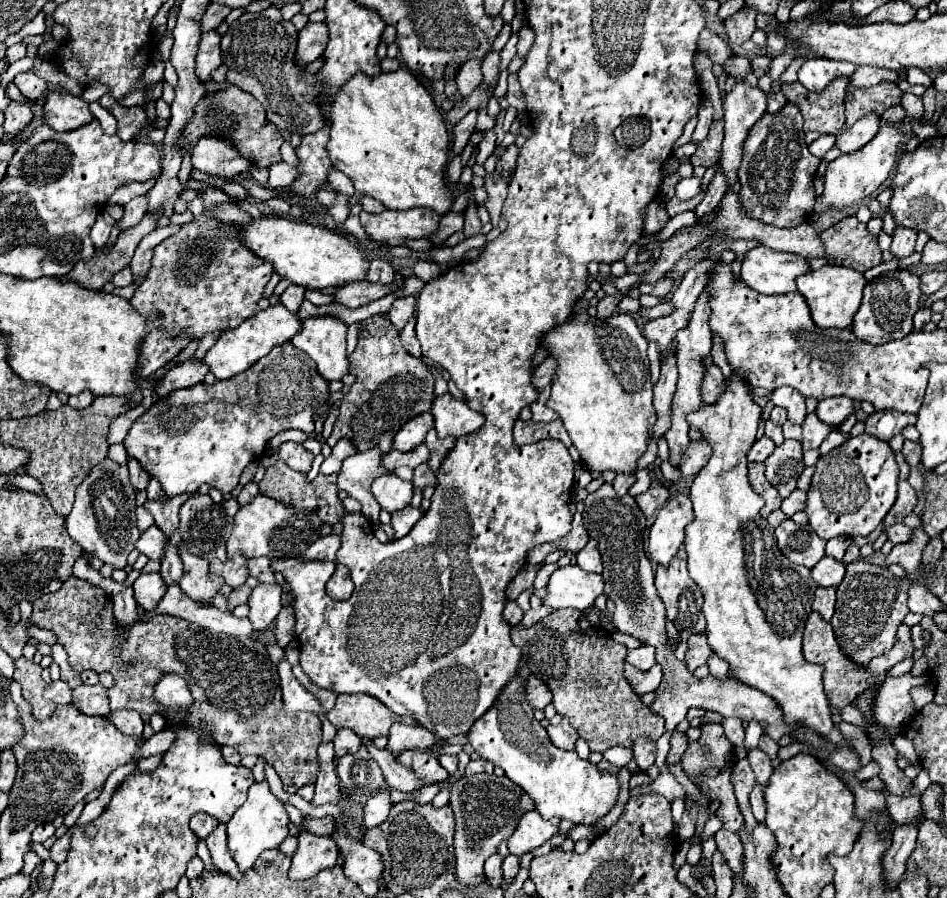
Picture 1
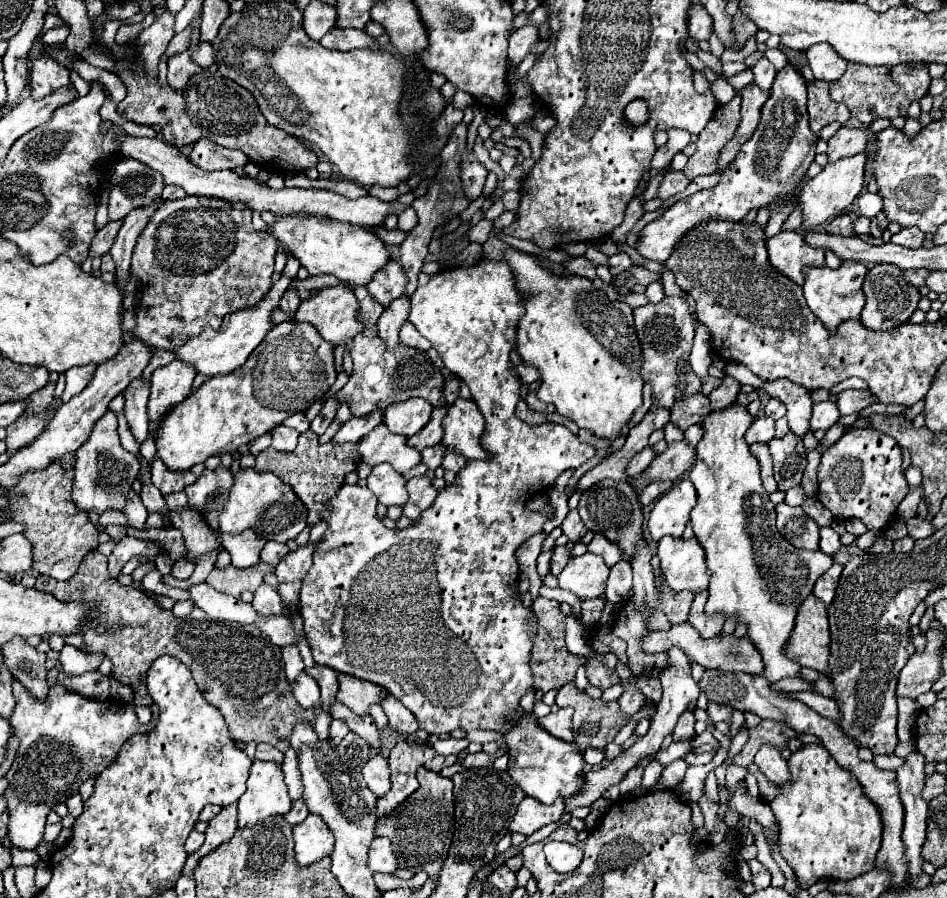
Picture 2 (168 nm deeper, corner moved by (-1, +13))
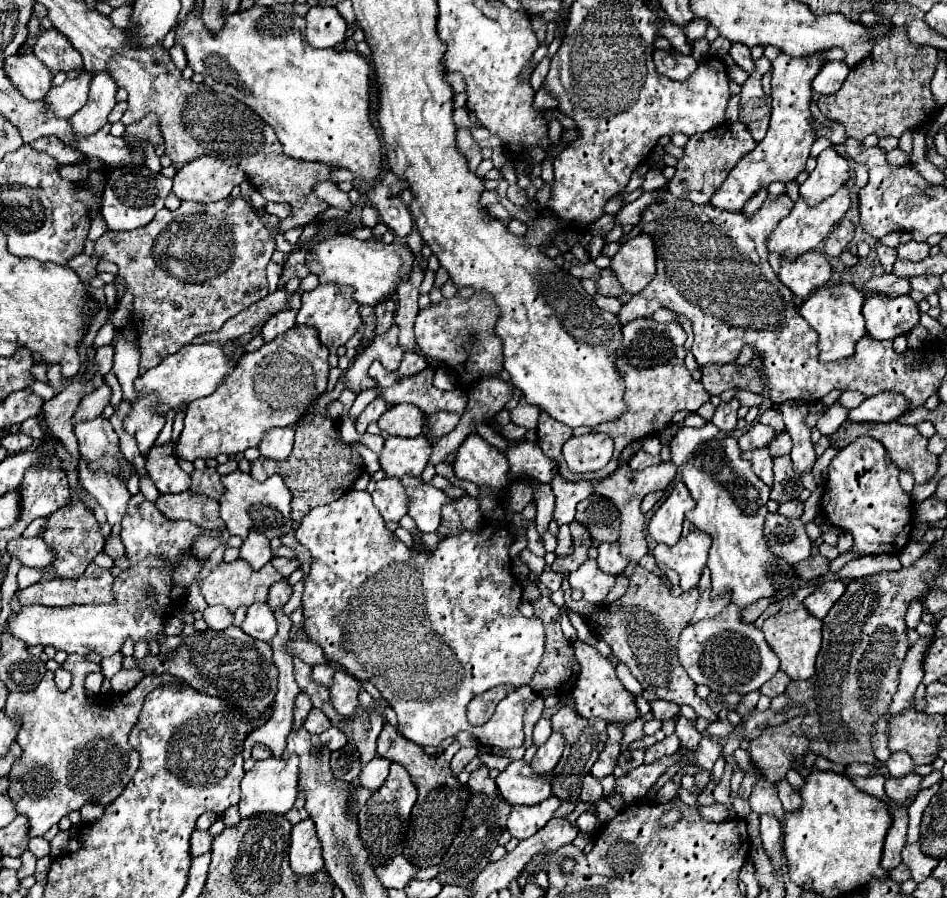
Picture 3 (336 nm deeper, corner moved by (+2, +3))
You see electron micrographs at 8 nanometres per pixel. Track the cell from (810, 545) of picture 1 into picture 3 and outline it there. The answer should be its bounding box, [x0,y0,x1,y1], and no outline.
[764,513,812,565]

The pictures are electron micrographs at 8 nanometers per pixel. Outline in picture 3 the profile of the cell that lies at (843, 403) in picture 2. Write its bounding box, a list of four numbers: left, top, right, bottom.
[848,391,908,423]

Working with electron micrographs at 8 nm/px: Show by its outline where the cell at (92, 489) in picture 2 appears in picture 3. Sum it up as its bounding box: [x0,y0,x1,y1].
[74,415,126,475]

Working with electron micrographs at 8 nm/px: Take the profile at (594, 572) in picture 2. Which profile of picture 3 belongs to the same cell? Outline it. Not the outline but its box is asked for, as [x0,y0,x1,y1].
[568,559,616,605]

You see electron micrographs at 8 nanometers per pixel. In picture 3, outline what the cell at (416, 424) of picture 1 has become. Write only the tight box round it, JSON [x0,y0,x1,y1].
[378,405,424,437]

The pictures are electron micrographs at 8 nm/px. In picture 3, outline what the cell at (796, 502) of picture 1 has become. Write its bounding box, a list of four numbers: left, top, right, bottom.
[778,501,804,517]

